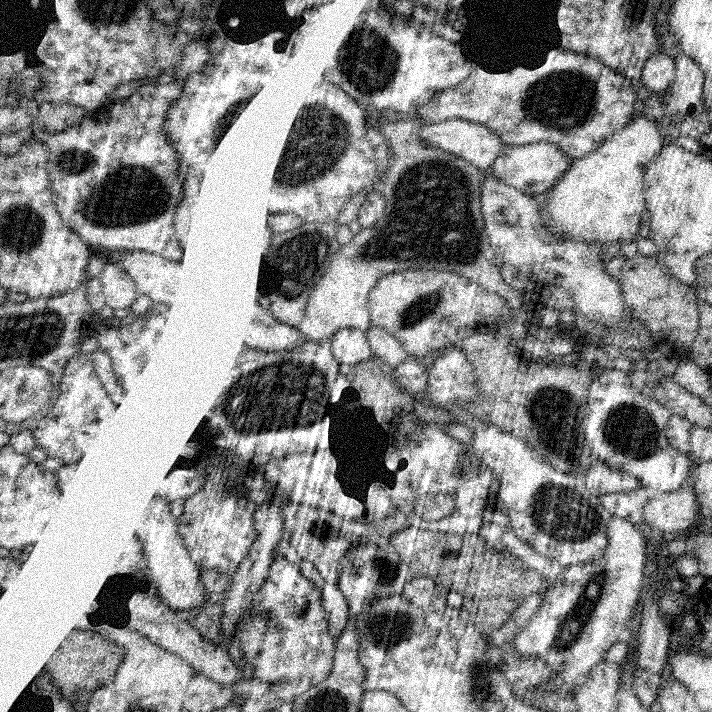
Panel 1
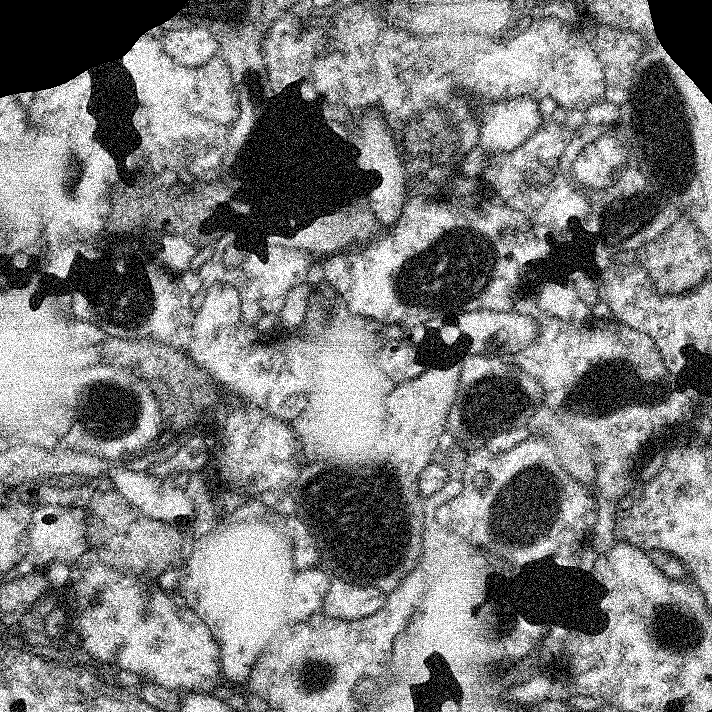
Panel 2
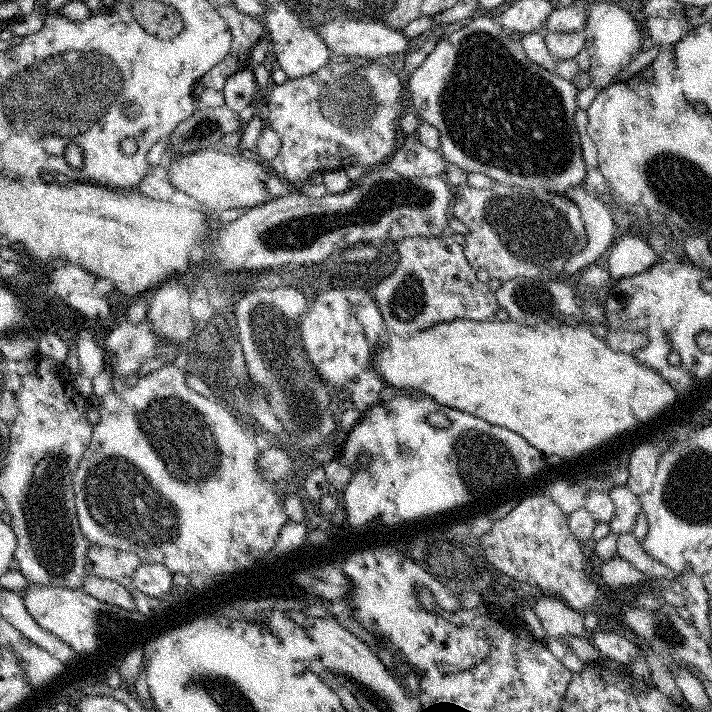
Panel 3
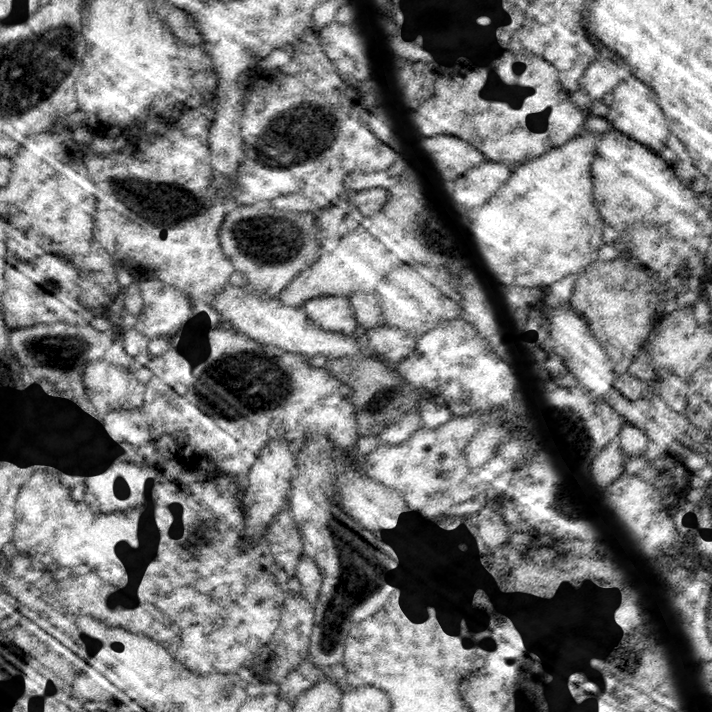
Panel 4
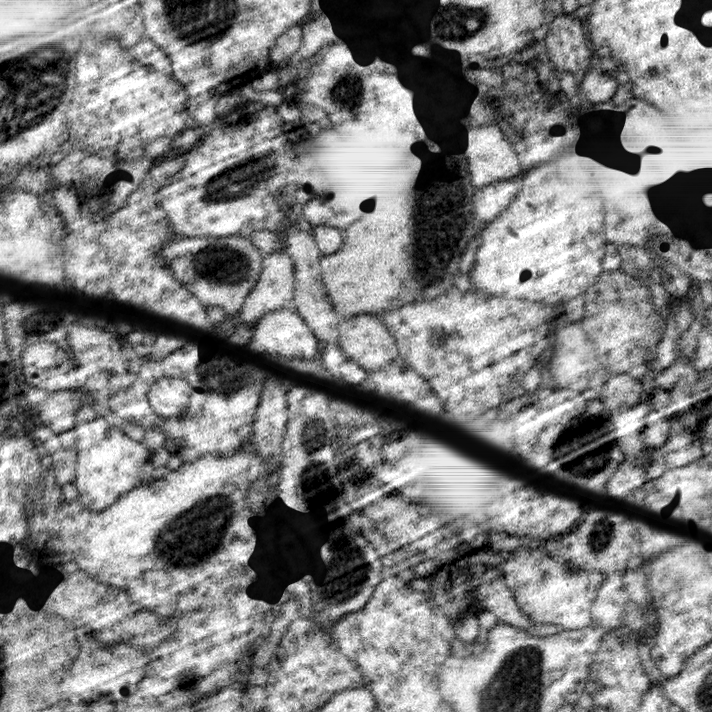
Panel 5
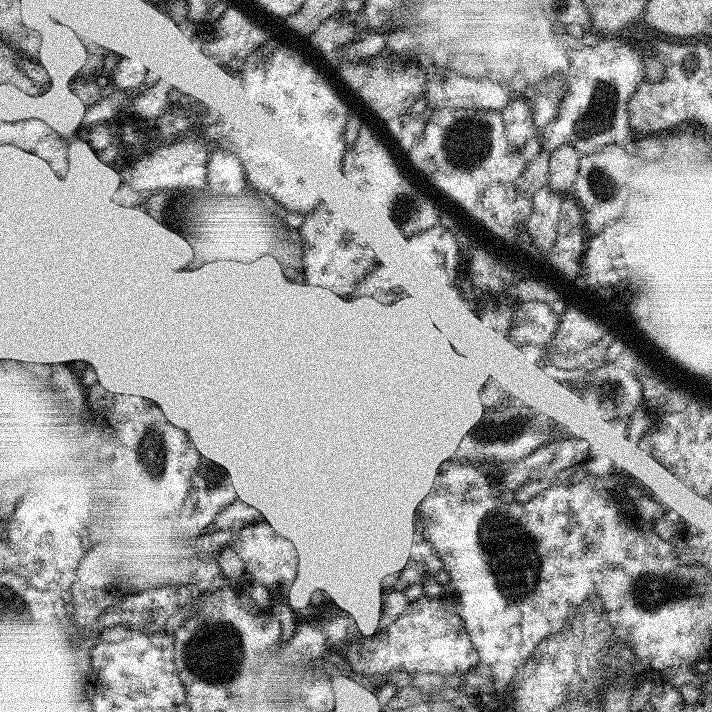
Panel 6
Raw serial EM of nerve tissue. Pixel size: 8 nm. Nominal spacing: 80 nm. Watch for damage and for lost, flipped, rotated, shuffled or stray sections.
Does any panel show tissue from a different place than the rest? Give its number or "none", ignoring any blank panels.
3

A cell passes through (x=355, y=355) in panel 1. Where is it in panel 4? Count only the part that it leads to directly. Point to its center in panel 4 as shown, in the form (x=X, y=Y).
(x=334, y=313)

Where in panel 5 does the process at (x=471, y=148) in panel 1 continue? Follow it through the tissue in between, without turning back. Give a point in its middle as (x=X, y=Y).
(x=491, y=159)

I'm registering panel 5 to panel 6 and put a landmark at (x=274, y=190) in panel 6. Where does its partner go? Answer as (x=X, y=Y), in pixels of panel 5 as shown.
(x=479, y=254)

